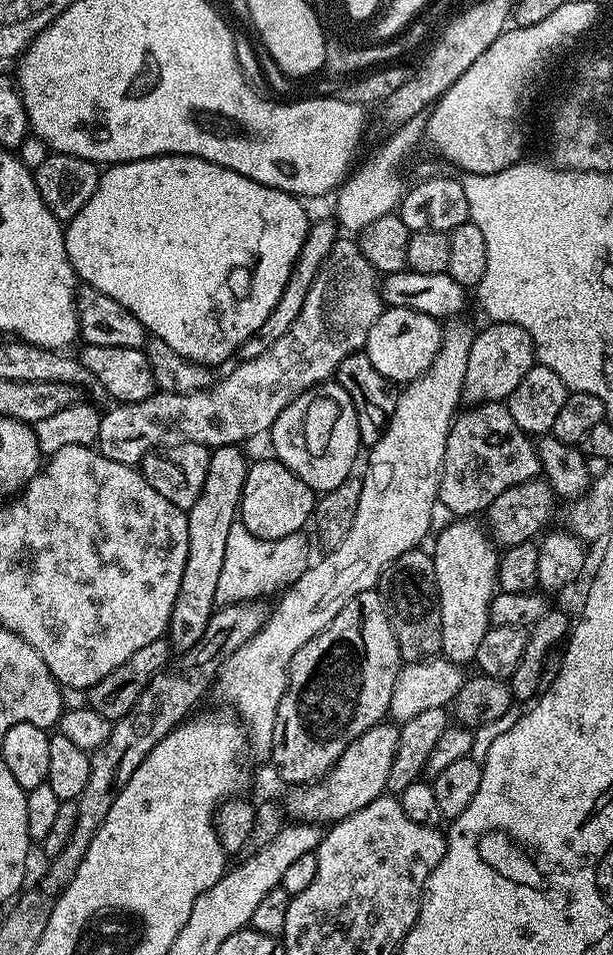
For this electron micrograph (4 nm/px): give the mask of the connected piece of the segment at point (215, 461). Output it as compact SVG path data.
M240 446L211 449L210 466L206 470L206 483L202 486L202 494L198 494L198 502L194 502L194 506L186 509L186 570L182 570L182 586L178 586L178 598L174 598L174 610L170 614L166 633L169 645L177 653L190 650L190 646L194 646L198 638L206 634L206 626L217 607L218 574L222 574L222 558L226 558L226 538L230 534L230 526L238 520L240 499L250 463L249 457L244 457L244 450Z

